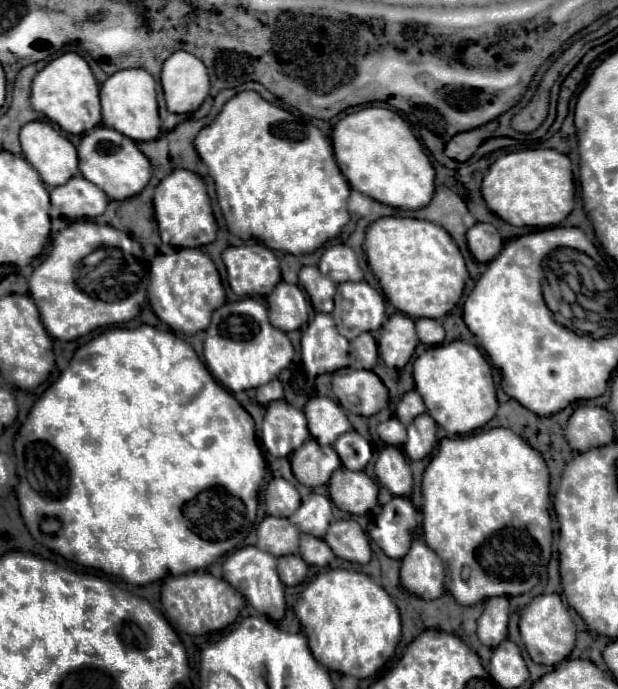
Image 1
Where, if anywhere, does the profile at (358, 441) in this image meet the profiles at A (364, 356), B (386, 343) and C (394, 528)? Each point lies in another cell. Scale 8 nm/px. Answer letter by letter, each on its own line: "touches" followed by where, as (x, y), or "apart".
A: apart
B: apart
C: apart

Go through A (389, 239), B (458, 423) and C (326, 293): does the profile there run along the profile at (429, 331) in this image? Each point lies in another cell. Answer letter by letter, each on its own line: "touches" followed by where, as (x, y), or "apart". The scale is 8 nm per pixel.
A: touches (428, 317)
B: touches (436, 345)
C: apart

